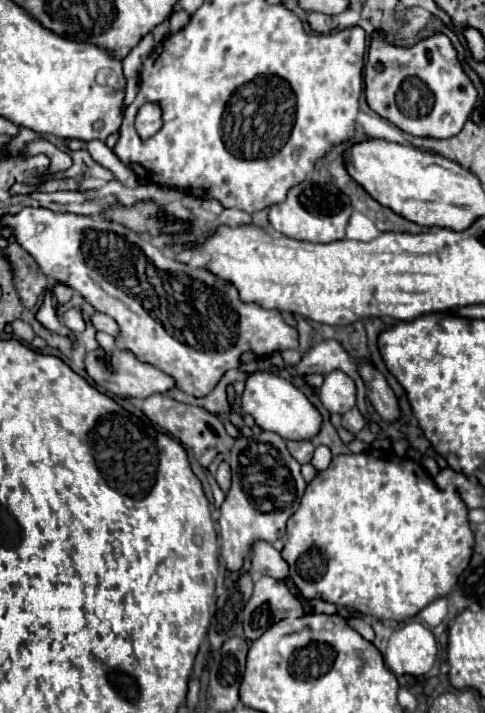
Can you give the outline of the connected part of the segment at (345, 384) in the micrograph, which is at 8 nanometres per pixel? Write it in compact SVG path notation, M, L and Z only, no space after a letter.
M335 370L325 376L319 390L319 400L329 412L345 414L355 406L355 382L345 372Z

